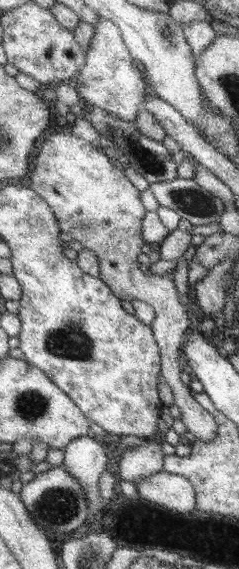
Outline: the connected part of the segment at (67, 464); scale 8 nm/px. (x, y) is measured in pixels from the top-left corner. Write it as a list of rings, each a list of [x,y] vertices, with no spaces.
[[[86,435],[70,442],[64,448],[62,467],[69,471],[86,491],[89,506],[102,508],[98,500],[98,480],[108,466],[108,456],[104,448],[94,440],[93,435]]]

